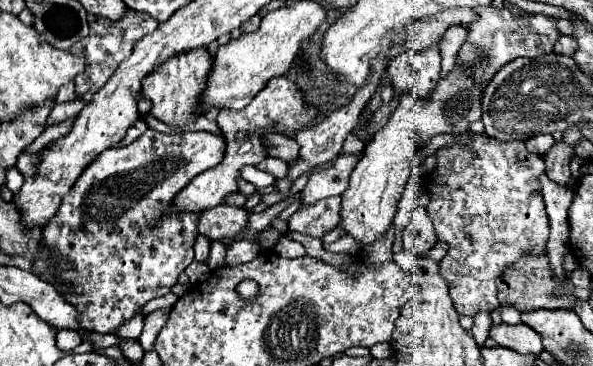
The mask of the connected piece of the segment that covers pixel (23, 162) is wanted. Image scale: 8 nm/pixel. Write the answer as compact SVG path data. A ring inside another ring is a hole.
M23 153L19 155L17 159L17 169L23 173L23 175L31 175L31 167L39 161L39 155L29 155L29 153ZM33 163L33 165L31 165Z

